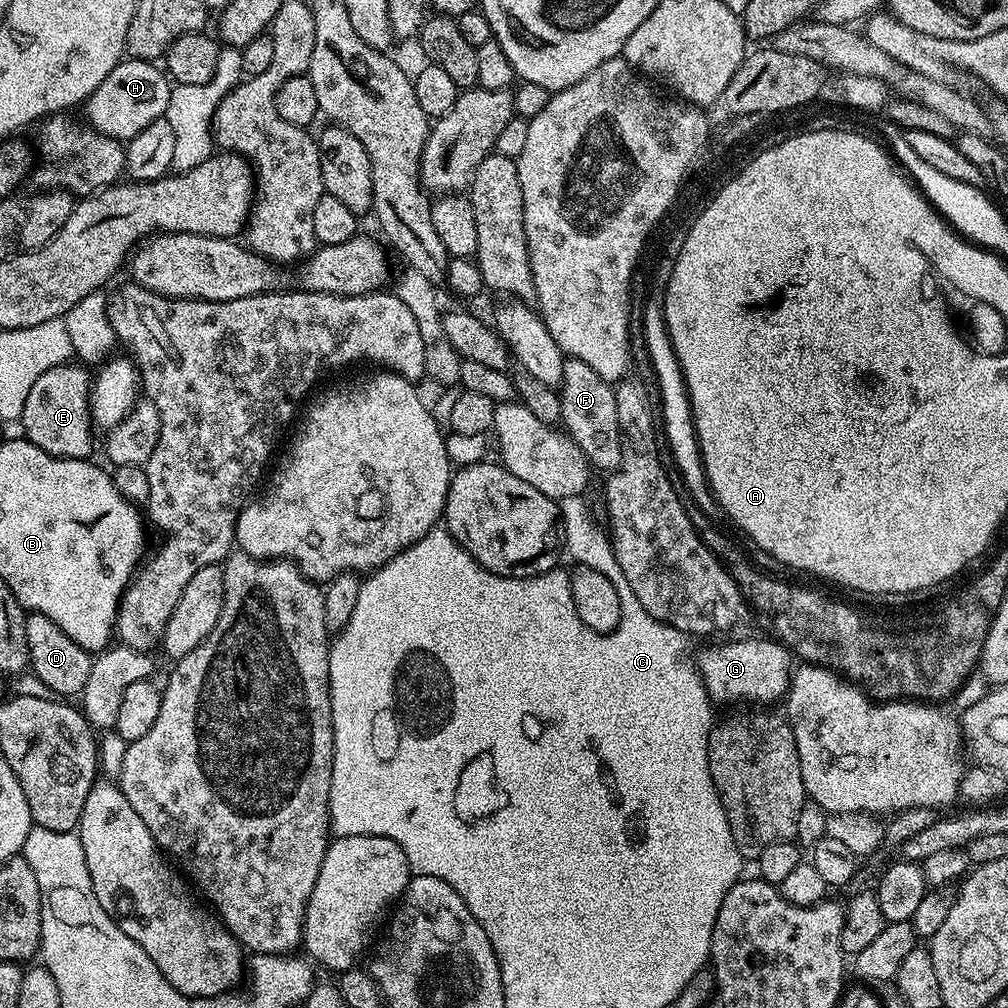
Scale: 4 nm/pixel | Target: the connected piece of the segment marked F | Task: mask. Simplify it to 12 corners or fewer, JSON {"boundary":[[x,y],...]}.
{"boundary":[[564,361],[560,424],[593,469],[622,462],[615,387]]}

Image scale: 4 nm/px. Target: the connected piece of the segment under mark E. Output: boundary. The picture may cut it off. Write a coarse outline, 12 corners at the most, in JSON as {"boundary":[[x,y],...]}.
{"boundary":[[46,370],[19,423],[51,456],[91,457],[93,377]]}

